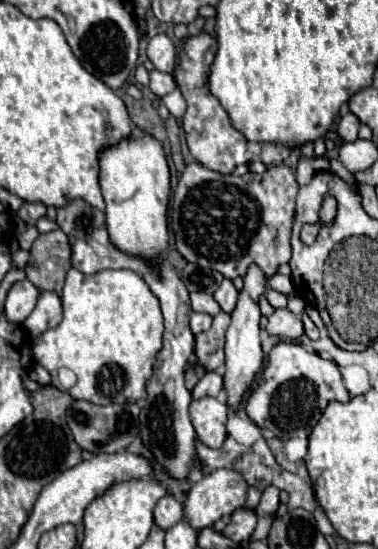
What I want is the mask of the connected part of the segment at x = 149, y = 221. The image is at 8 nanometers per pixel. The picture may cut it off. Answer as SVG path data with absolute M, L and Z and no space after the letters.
M143 132L131 134L129 138L123 138L121 142L107 146L99 152L99 182L103 190L103 198L107 202L107 230L113 244L119 244L123 252L139 252L139 256L161 256L161 252L169 244L169 232L167 232L167 204L169 204L169 168L165 160L165 152L161 142Z

